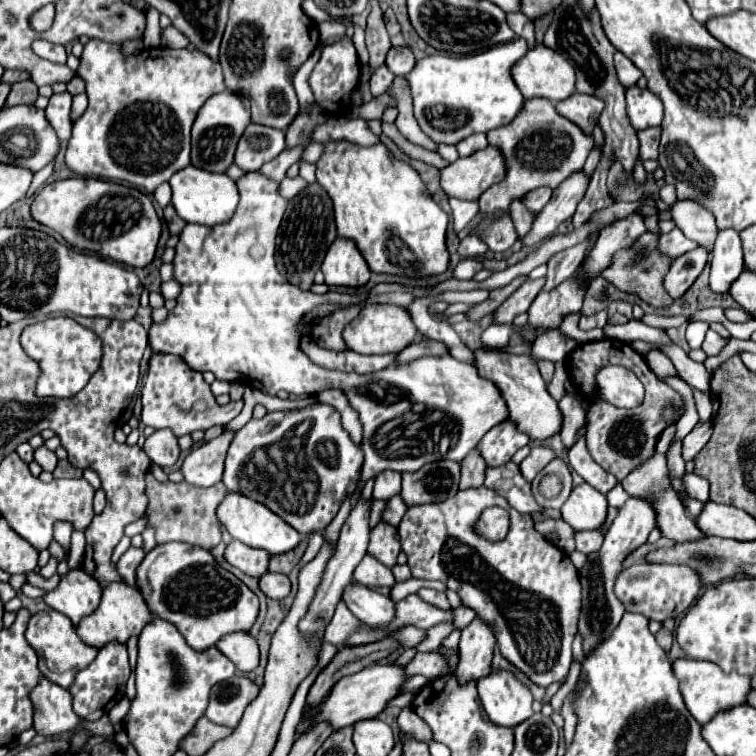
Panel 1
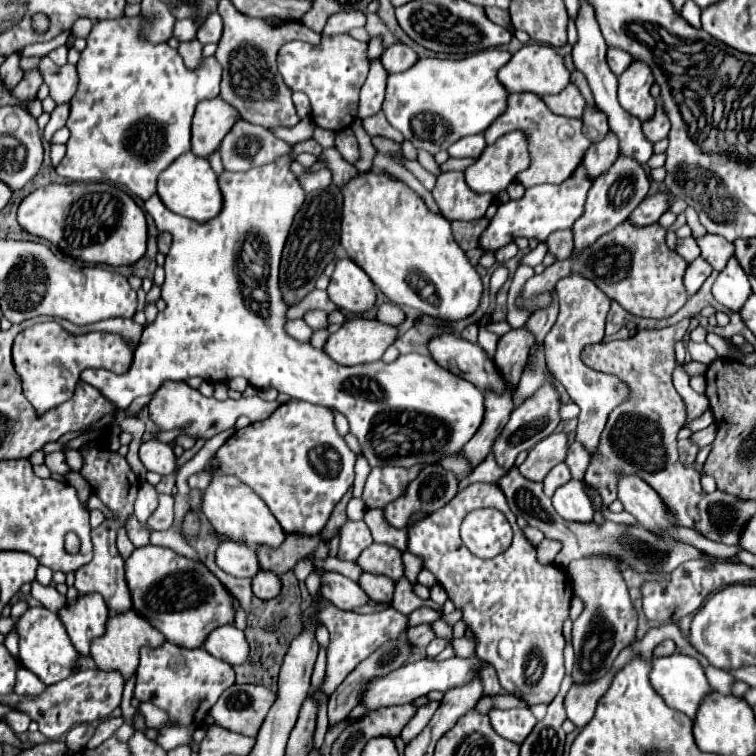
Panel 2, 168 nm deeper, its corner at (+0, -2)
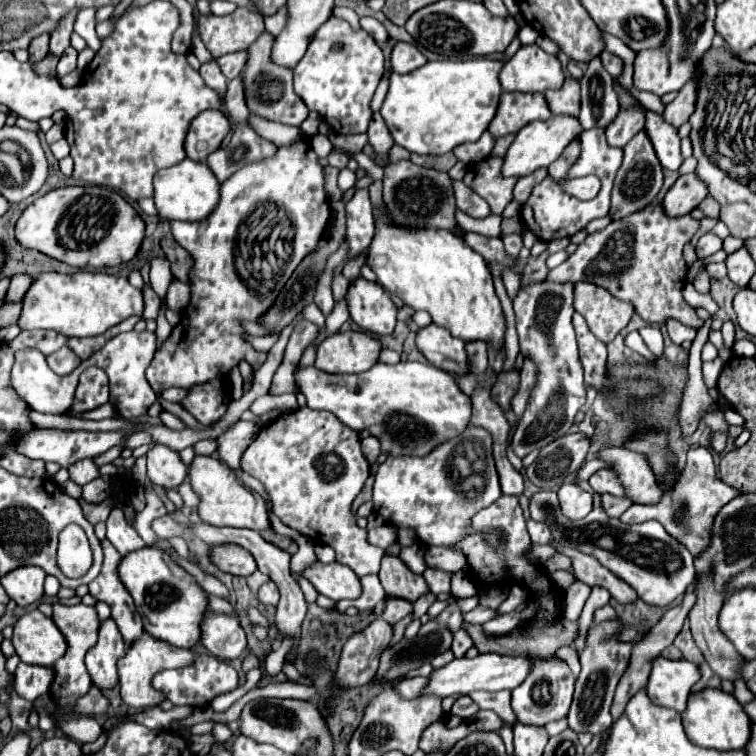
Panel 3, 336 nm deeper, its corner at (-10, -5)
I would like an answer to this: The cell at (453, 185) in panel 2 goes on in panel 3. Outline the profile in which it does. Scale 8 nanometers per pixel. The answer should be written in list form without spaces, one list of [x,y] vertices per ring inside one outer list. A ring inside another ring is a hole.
[[[488,157],[488,161],[476,163],[472,167],[474,179],[470,187],[482,199],[488,201],[494,215],[502,215],[504,207],[512,201],[512,187],[516,183],[516,179],[502,179],[500,167],[502,167],[500,157]]]

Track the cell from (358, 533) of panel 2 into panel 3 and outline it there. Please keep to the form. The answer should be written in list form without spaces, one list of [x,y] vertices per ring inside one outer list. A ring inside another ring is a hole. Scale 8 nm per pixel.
[[[302,407],[298,411],[282,413],[276,421],[260,429],[260,433],[254,437],[250,447],[244,451],[240,459],[240,467],[264,485],[272,501],[272,513],[284,525],[308,535],[314,543],[330,545],[336,551],[336,561],[348,565],[358,577],[368,573],[378,573],[384,551],[368,541],[368,529],[358,527],[356,517],[350,513],[352,501],[356,499],[364,481],[370,475],[370,465],[360,451],[360,437],[354,429],[340,423],[328,411],[312,411],[308,407]]]

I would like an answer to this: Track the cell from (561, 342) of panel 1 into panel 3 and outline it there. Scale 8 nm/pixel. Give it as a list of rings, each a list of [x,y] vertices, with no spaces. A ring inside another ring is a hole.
[[[430,323],[428,327],[420,329],[416,335],[416,345],[432,365],[440,367],[446,373],[464,377],[470,371],[466,343],[452,337],[444,327]]]

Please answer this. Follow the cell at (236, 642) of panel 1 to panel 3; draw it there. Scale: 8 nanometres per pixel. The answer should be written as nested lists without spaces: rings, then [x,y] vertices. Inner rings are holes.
[[[208,609],[202,621],[202,645],[214,657],[232,661],[246,651],[248,641],[238,619]]]

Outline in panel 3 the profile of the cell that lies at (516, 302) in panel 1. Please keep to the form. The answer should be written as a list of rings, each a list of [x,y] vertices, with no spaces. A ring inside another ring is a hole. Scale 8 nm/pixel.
[[[660,203],[650,205],[622,221],[612,221],[606,229],[596,231],[578,245],[562,265],[548,273],[552,283],[578,283],[588,281],[608,289],[616,299],[634,305],[636,313],[646,323],[664,323],[676,319],[694,329],[702,327],[696,311],[684,301],[682,289],[686,283],[686,263],[682,259],[682,247],[692,239],[698,229],[698,221],[690,215],[670,219],[664,215]]]

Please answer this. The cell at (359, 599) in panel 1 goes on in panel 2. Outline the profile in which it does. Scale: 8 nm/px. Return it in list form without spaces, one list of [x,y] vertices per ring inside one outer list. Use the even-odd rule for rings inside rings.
[[[322,572],[320,582],[322,598],[334,604],[340,610],[352,610],[356,606],[368,604],[368,596],[358,586],[358,582],[338,574],[338,572]]]

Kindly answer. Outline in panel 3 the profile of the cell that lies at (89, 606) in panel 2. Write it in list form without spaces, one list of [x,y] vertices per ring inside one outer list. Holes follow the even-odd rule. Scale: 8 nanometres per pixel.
[[[112,617],[104,619],[98,631],[98,643],[86,653],[86,667],[92,683],[100,689],[110,689],[118,683],[116,661],[126,653],[126,643]]]

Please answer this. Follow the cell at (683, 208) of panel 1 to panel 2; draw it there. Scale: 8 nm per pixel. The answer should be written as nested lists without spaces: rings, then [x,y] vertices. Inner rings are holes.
[[[706,234],[704,238],[700,238],[698,246],[702,250],[702,258],[718,272],[722,272],[724,264],[734,256],[734,244],[714,234]]]

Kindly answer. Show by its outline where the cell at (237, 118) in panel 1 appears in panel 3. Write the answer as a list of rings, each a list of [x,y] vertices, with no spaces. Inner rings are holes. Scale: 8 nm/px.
[[[220,109],[202,111],[190,125],[186,137],[186,155],[194,161],[206,161],[206,157],[220,147],[230,129],[230,119]]]

